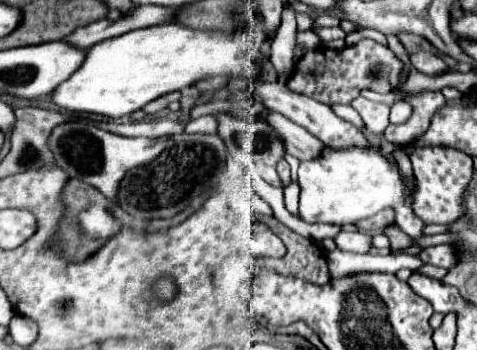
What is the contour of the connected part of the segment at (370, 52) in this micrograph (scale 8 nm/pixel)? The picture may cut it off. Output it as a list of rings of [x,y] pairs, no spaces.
[[[362,39],[356,45],[344,47],[340,51],[318,47],[306,53],[304,57],[298,59],[296,69],[288,79],[286,87],[294,93],[312,97],[326,105],[334,105],[334,103],[348,105],[360,95],[362,89],[370,89],[376,93],[394,91],[396,85],[400,85],[400,73],[402,73],[402,63],[388,47],[382,47],[372,39]]]

